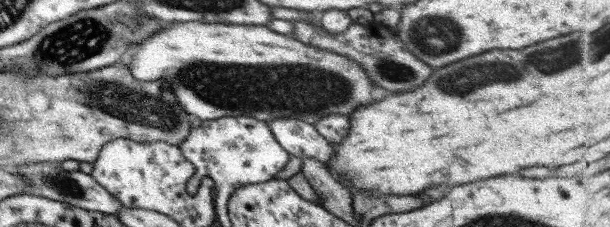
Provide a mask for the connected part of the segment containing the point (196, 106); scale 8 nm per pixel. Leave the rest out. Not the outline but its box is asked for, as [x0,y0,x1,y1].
[128,20,376,125]

